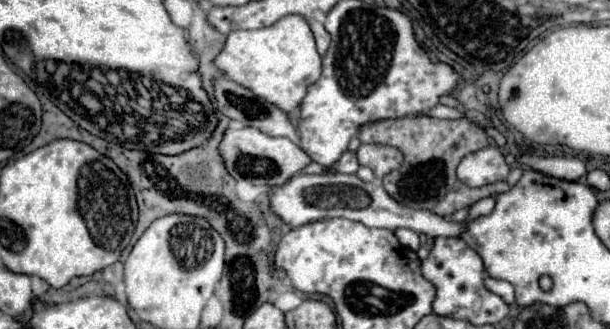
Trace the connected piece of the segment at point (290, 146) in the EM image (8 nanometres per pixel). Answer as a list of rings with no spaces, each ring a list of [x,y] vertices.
[[[253,127],[227,129],[221,141],[221,155],[225,157],[227,171],[235,179],[247,179],[253,185],[261,185],[261,187],[281,187],[291,177],[299,175],[301,169],[305,169],[311,163],[309,155],[299,145],[295,145],[291,139],[271,137]]]

